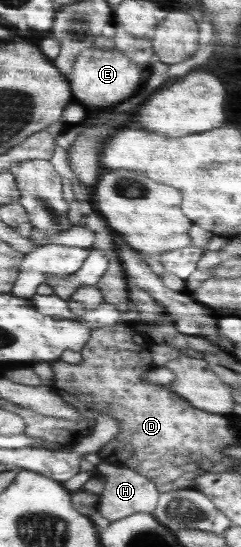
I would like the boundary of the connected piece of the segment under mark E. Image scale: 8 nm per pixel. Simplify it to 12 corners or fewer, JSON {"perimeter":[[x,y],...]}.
{"perimeter":[[95,45],[76,55],[74,99],[113,107],[137,91],[129,57]]}

